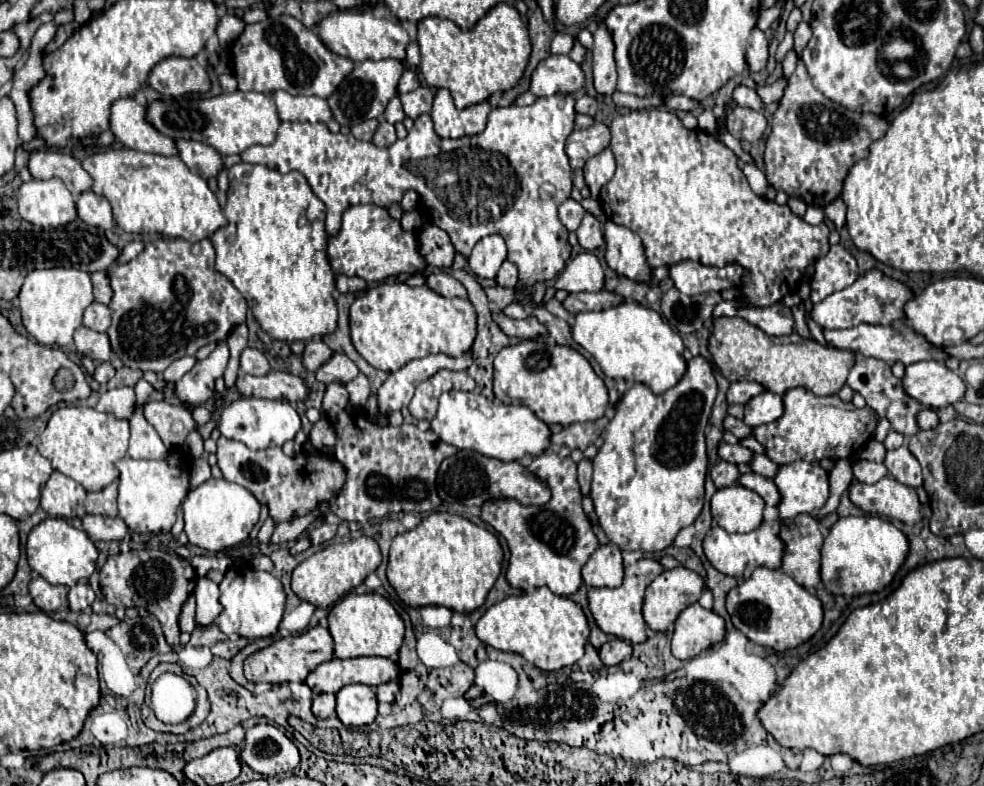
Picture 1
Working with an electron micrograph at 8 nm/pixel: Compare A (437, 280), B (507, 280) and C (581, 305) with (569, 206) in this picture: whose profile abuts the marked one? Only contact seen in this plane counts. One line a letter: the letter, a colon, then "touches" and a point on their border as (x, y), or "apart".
A: apart
B: apart
C: apart

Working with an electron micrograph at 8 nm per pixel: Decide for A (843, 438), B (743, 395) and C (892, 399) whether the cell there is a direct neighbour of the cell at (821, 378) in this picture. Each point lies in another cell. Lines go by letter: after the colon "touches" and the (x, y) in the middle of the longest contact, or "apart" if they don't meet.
A: touches (810, 390)
B: touches (751, 380)
C: touches (850, 370)

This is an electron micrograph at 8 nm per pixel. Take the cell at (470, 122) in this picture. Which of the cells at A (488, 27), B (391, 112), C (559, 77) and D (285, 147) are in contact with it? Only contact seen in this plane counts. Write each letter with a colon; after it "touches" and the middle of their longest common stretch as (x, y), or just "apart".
A: touches (454, 102)
B: apart
C: apart
D: touches (435, 131)

